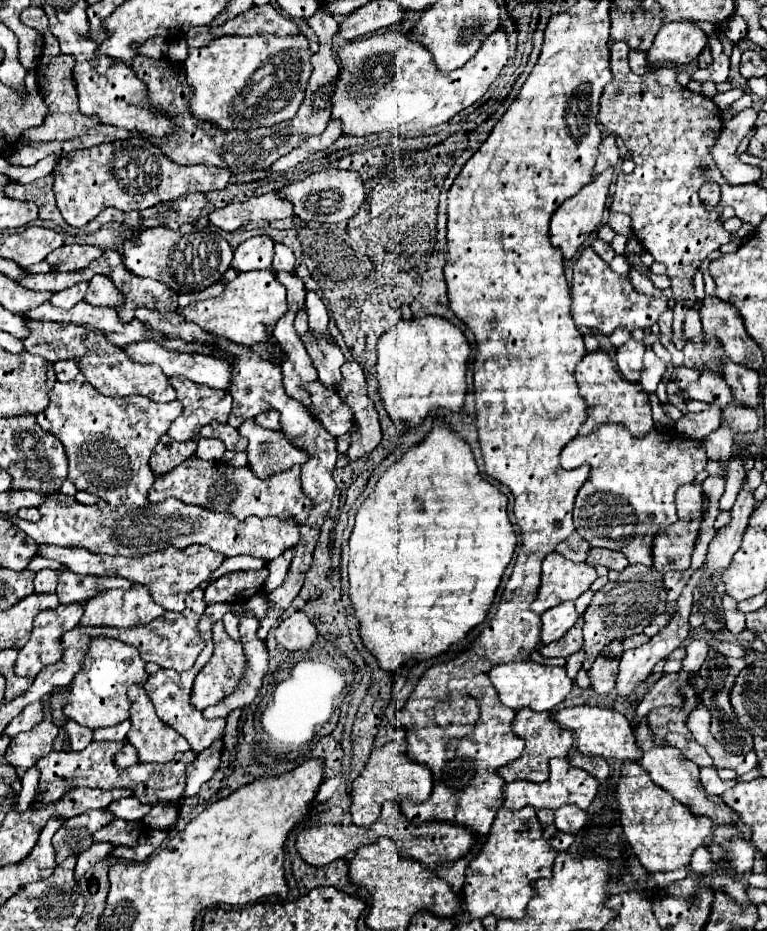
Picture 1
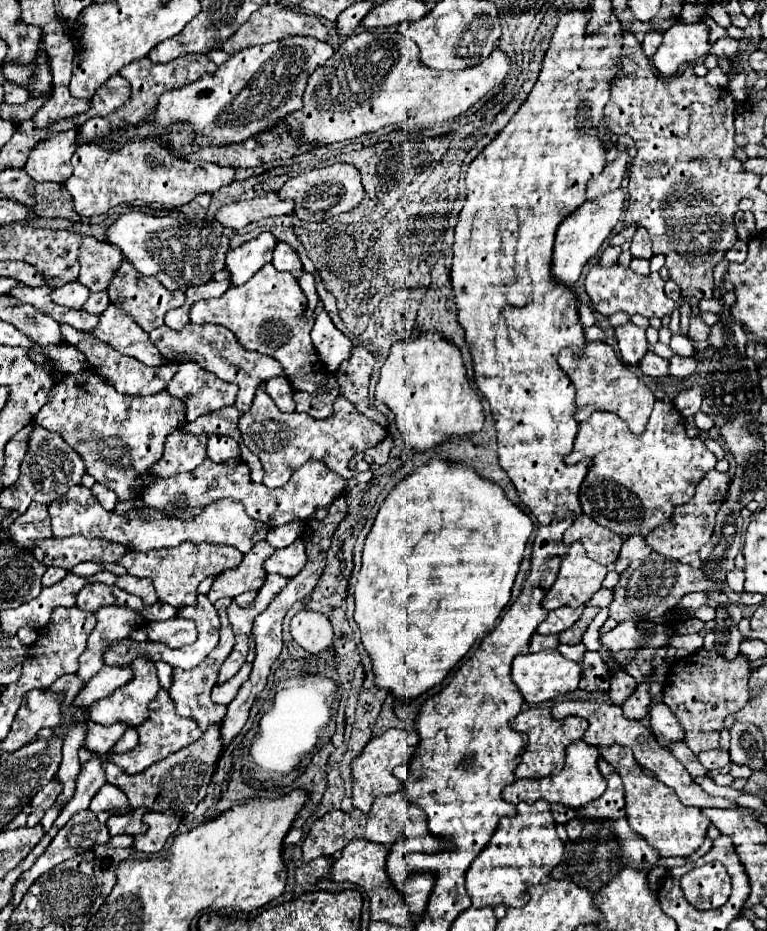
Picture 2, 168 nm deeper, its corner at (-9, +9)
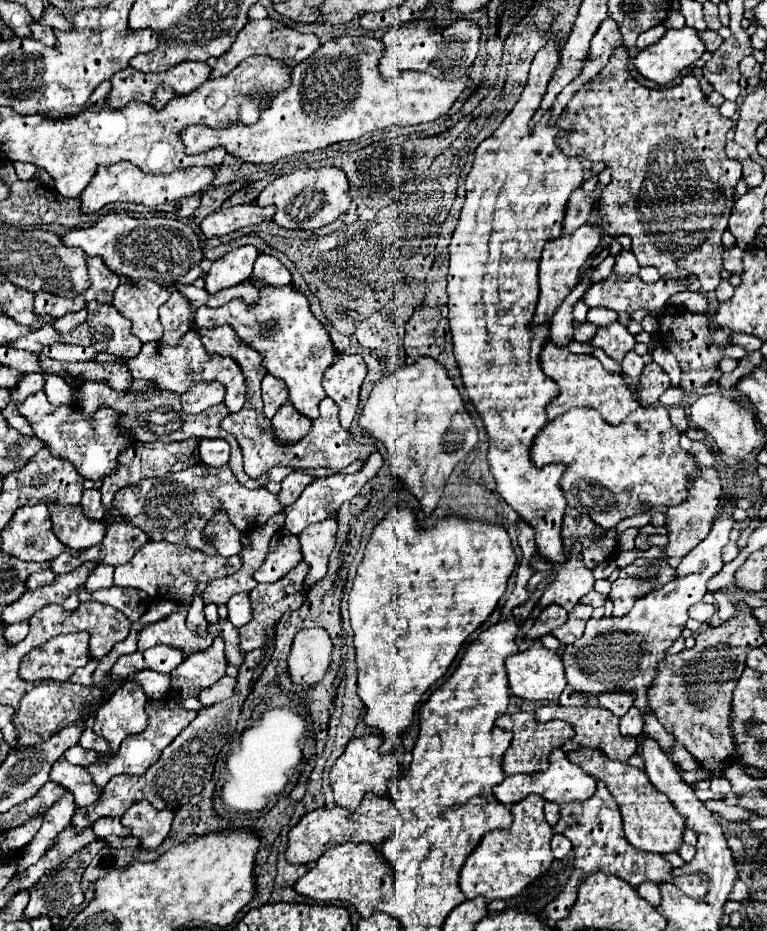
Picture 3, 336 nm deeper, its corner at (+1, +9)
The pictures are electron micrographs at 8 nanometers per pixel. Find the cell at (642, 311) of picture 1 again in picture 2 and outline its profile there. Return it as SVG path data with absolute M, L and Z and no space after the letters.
M593 265L589 275L585 277L585 287L587 287L587 293L591 297L593 309L599 311L601 315L613 315L617 311L625 311L629 315L639 313L639 315L651 319L651 317L669 315L675 307L675 301L669 299L663 291L665 283L659 277L659 273L637 275L629 267L621 267L621 265L613 265L613 267Z

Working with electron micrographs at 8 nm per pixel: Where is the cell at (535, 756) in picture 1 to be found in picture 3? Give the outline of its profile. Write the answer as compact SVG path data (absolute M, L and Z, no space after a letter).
M521 711L521 713L513 713L513 715L503 715L501 719L497 719L497 725L501 729L509 729L513 733L511 747L509 747L509 751L503 757L503 771L507 775L545 771L549 767L551 751L555 747L561 747L575 733L575 729L569 723L559 721L559 719L551 721L551 723L535 721L535 713L533 711Z

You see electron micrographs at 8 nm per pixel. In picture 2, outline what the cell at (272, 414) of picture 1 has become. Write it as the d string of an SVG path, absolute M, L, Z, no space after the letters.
M273 377L267 381L267 393L275 401L275 405L281 411L295 411L295 401L293 401L293 387L285 377Z

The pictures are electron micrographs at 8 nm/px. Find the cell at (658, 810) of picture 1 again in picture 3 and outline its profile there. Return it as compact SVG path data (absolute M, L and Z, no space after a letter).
M577 749L569 753L571 761L585 769L589 775L605 781L609 791L613 793L621 817L623 817L623 827L625 827L625 837L631 845L643 851L653 851L653 853L677 853L679 847L683 845L683 831L687 829L687 819L677 813L675 805L665 797L665 793L653 789L649 779L645 777L643 783L639 783L639 769L631 767L629 763L613 761L599 749Z

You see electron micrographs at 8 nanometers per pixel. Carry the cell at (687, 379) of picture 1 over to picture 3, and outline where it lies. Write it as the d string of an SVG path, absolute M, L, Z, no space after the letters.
M647 363L639 379L639 401L641 405L655 405L663 391L669 387L669 375L657 363Z

